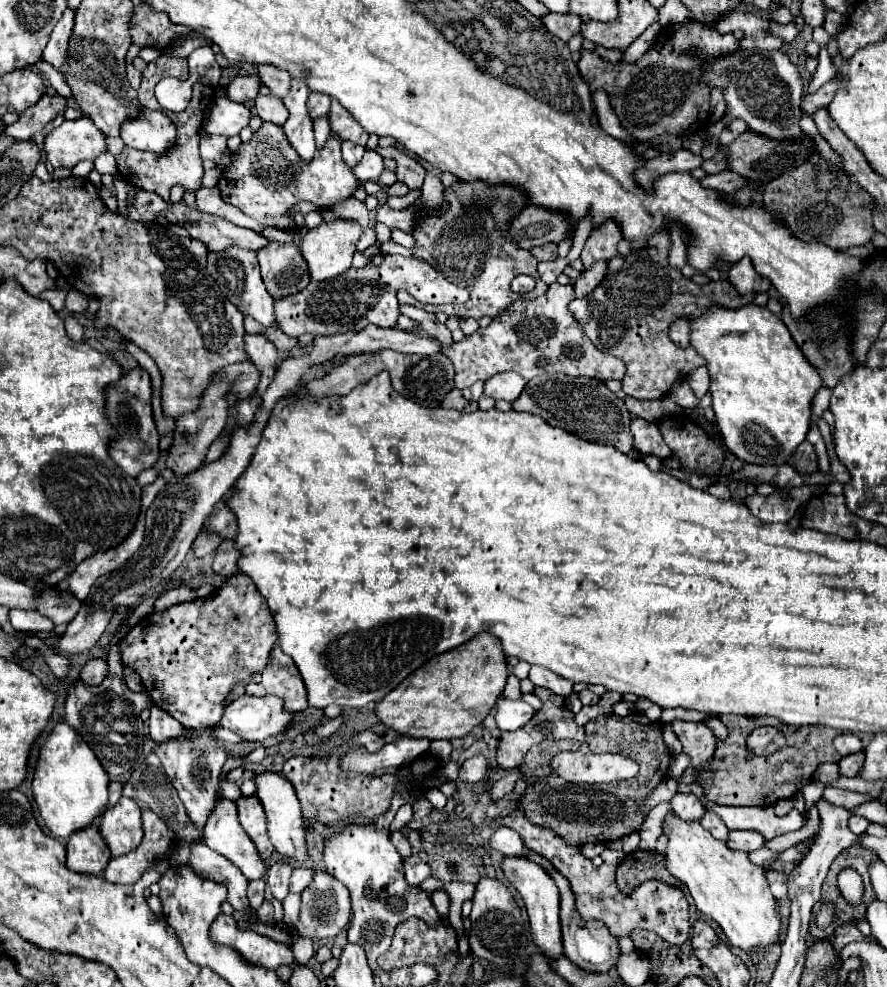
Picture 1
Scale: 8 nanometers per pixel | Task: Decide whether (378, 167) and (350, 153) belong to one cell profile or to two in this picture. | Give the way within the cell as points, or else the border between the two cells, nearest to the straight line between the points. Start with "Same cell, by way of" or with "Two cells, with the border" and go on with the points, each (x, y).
Two cells, with the border (352, 168), (355, 167), (355, 164), (359, 163), (359, 160), (362, 160), (362, 157), (365, 155), (365, 152), (367, 150)

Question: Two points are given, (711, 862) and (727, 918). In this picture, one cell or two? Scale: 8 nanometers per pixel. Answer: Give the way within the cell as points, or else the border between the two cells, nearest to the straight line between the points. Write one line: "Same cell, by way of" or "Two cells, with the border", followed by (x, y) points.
Same cell, by way of (723, 890)

